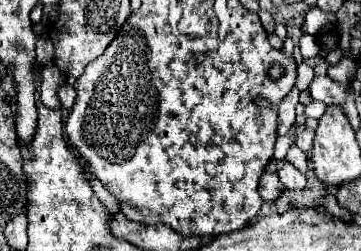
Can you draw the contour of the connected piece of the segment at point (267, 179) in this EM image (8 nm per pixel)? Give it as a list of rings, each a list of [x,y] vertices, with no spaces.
[[[264,173],[262,175],[262,179],[260,179],[260,185],[258,185],[258,191],[260,191],[260,197],[264,199],[264,201],[276,201],[278,197],[280,197],[280,193],[284,191],[284,187],[282,187],[282,183],[280,183],[280,179],[278,179],[278,175],[276,173]]]

